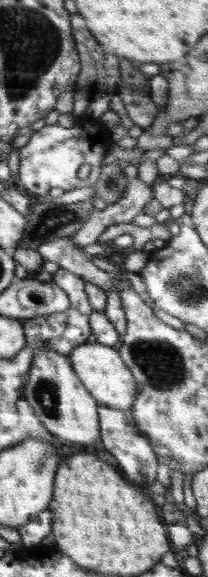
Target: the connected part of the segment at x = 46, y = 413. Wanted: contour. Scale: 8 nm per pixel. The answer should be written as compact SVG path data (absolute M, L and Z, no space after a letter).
M47 343L41 350L37 350L24 397L45 429L65 442L95 445L101 439L100 405L88 388L81 383L71 360L61 352L53 350Z

